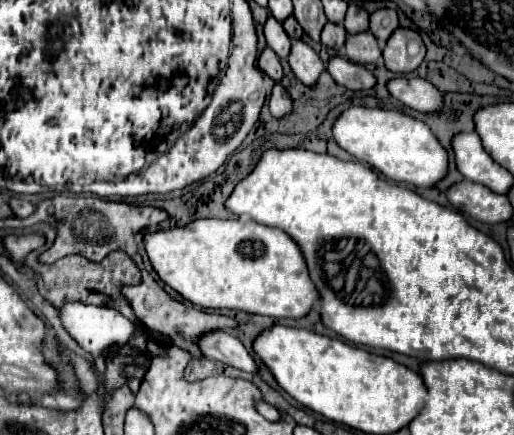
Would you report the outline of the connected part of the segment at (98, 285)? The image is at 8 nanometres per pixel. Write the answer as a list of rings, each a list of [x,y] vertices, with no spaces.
[[[111,251],[101,263],[91,263],[83,255],[65,255],[63,259],[51,263],[51,265],[35,265],[33,267],[37,279],[39,293],[55,307],[61,309],[69,301],[79,301],[89,303],[89,305],[99,305],[99,307],[117,307],[121,315],[127,319],[133,319],[137,325],[139,321],[133,315],[133,309],[129,307],[127,299],[121,295],[121,289],[125,285],[139,285],[141,275],[137,265],[131,261],[131,257],[125,251]]]

